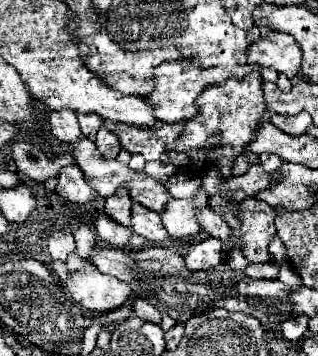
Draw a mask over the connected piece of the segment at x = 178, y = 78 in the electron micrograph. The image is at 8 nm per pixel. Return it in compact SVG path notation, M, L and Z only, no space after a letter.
M171 61L171 63L161 63L159 67L155 67L155 75L153 75L153 83L155 89L147 95L147 101L151 101L155 105L155 117L165 121L165 123L177 123L177 121L187 121L191 117L195 117L197 107L195 107L195 99L197 95L207 87L207 85L215 85L215 83L223 83L227 77L237 75L237 77L245 77L245 73L249 73L251 69L259 69L259 65L245 65L245 67L209 67L209 69L201 69L197 65L193 65L191 61Z

